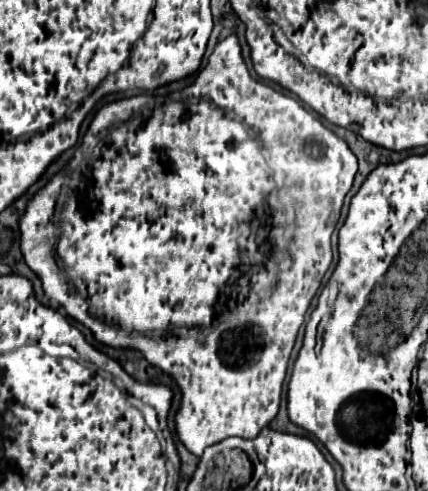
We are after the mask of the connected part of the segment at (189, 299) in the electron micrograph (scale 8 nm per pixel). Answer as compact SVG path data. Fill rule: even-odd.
M230 35L230 37L226 37L224 41L220 41L216 45L212 55L208 57L206 67L198 73L194 83L186 87L186 99L184 101L174 99L174 97L158 97L158 99L156 99L156 105L154 105L154 101L150 97L148 99L144 99L144 97L128 97L128 99L120 99L120 101L108 101L94 113L94 117L90 121L90 127L88 127L88 131L86 131L86 135L82 139L81 147L77 147L72 162L67 165L67 167L71 166L70 168L74 171L80 170L82 163L82 167L86 167L88 171L84 171L84 173L76 171L76 175L74 175L76 181L72 177L72 183L66 189L66 197L60 195L61 173L58 173L30 199L28 209L24 211L22 219L18 221L18 227L20 227L20 251L22 251L28 267L34 273L38 273L38 277L42 281L42 287L44 287L44 293L48 295L51 303L64 307L69 317L74 317L76 321L86 325L92 331L92 335L94 335L94 339L98 343L114 347L114 349L136 349L136 351L140 351L144 355L144 359L150 365L166 371L176 381L176 385L182 391L182 401L180 401L180 407L178 407L176 417L174 417L176 435L178 435L178 439L184 443L184 447L190 453L200 457L204 447L214 445L214 443L218 443L218 441L222 441L226 437L232 437L232 435L238 435L238 437L244 437L244 439L256 437L276 417L278 405L280 405L280 395L282 395L282 385L284 385L286 369L288 369L288 361L290 361L290 353L292 353L292 347L296 343L298 329L304 323L304 315L306 315L306 311L308 311L308 307L310 307L320 283L322 283L322 275L326 273L332 262L331 235L338 217L340 217L342 201L344 201L346 193L352 187L354 175L358 173L358 161L356 161L354 153L346 145L346 141L340 139L338 135L334 135L330 129L326 129L318 119L314 119L296 99L272 89L266 83L260 83L254 77L250 77L248 67L246 67L244 59L242 59L242 49L240 49L240 43L238 43L236 35ZM248 125L262 125L262 127L254 127L254 133L260 137L264 149L262 149L260 141L256 139L256 135L250 135ZM110 127L114 127L112 135L110 135L112 147L106 149L106 145L104 147L96 145L98 133L106 131ZM264 153L270 153L270 163L274 163L274 165L284 169L286 187L295 196L293 198L302 199L304 203L310 203L310 223L304 225L304 227L302 225L298 227L298 233L294 235L296 241L290 243L292 247L290 247L290 253L286 257L290 261L282 261L282 257L280 257L282 251L272 241L272 229L274 229L272 219L274 217L272 217L268 197L272 193L274 183L272 183L272 173L270 173L270 167L266 163ZM58 197L62 199L60 215L58 215L56 225L50 225L50 219L52 219L52 215L56 211L56 205L58 205L56 203ZM238 279L240 281L246 279L246 293L250 293L250 297L246 299L246 301L250 301L250 305L246 303L246 309L242 309L242 303L232 305L232 301L238 301L238 297L234 295L236 293L234 287L236 287Z

